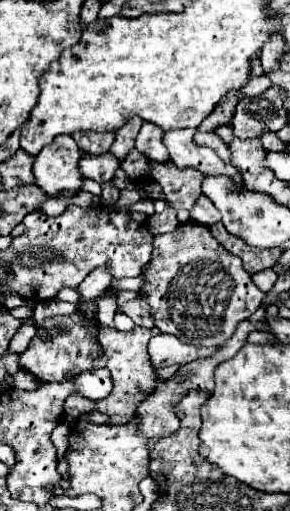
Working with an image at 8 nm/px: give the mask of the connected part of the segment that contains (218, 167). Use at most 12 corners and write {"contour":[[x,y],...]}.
{"contour":[[193,128],[165,132],[163,142],[177,168],[203,176],[229,176],[245,184],[231,162],[197,146]]}

